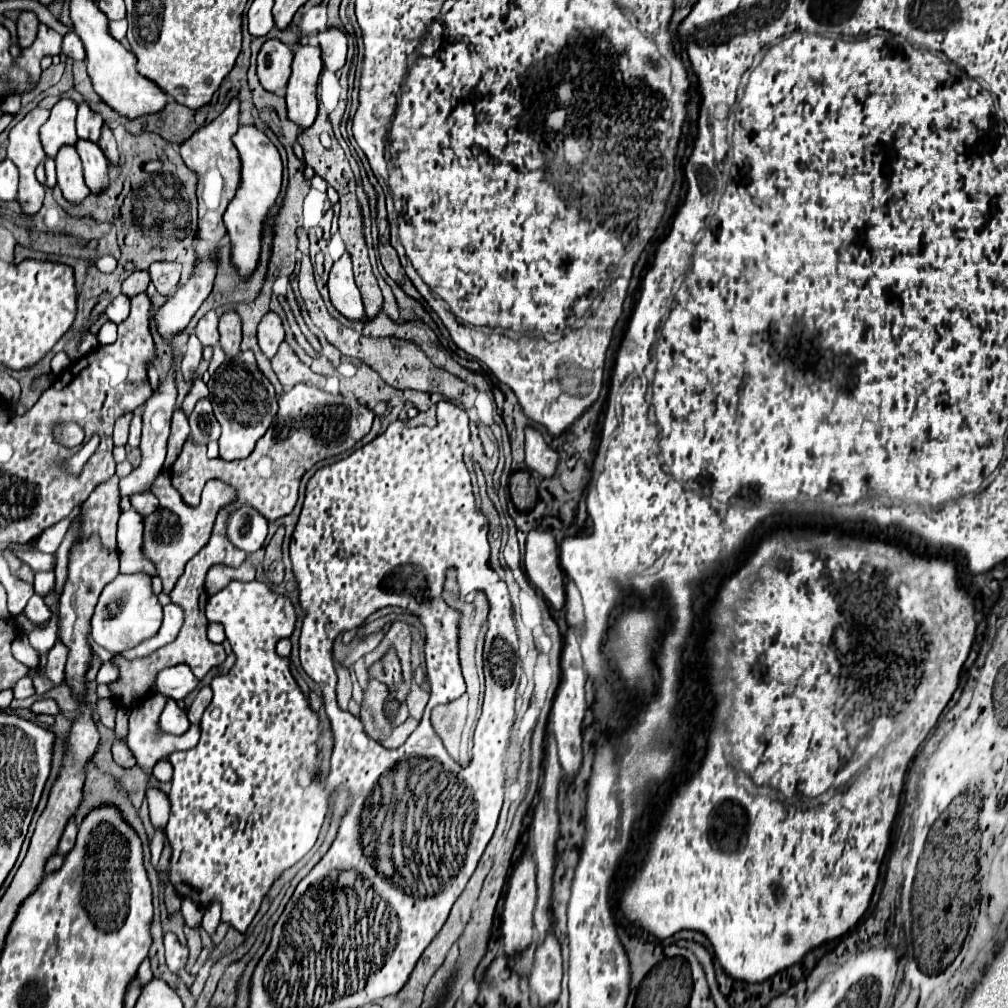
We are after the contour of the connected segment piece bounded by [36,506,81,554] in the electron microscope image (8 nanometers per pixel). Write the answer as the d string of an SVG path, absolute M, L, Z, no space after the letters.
M81 506L66 518L46 529L39 537L36 548L44 553L54 554L58 550L71 522L80 513Z

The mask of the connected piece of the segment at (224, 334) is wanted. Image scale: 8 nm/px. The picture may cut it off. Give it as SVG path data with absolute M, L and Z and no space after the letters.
M226 312L220 318L220 346L228 356L234 356L240 352L240 340L242 340L242 326L240 316L236 312Z

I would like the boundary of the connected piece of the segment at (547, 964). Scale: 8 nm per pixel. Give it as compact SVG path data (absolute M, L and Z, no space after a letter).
M548 934L544 944L536 950L536 962L530 976L530 988L538 994L540 1006L554 1004L560 996L562 984L562 956L558 940Z

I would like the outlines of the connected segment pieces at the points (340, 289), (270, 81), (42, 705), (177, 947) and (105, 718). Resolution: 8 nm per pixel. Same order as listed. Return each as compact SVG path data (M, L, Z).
M346 254L332 266L328 290L330 290L332 306L342 316L346 316L350 322L366 322L362 298L358 294L352 266L350 266L350 258L346 258Z
M266 40L258 54L258 78L266 92L282 94L286 90L292 66L292 50L280 40Z
M36 700L30 710L34 714L52 714L52 716L58 714L58 706L56 706L54 700Z
M166 934L164 936L164 948L166 948L166 964L172 972L178 972L180 968L186 966L188 948L178 942L176 934Z
M102 698L102 700L96 702L96 712L100 714L100 722L102 722L106 728L114 728L116 710L118 710L118 706L116 706L116 702L112 702L112 700Z

